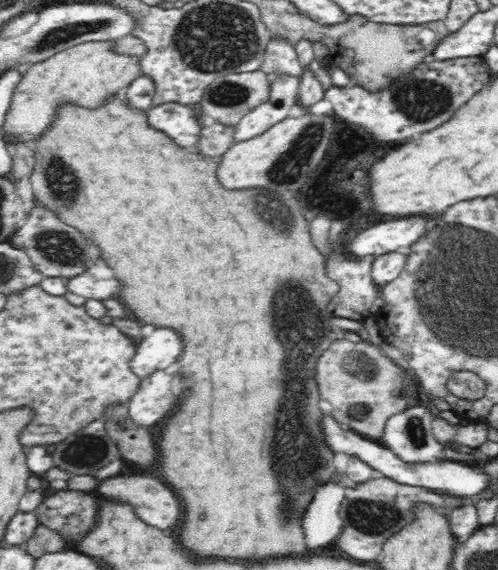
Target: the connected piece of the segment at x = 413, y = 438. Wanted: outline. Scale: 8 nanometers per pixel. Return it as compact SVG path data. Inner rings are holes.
M425 406L406 408L387 420L386 431L383 432L380 441L406 463L426 463L447 459L448 455L454 450L463 453L473 451L467 445L455 445L455 443L442 445L434 437L433 422L435 419L436 417L432 415L430 409Z

